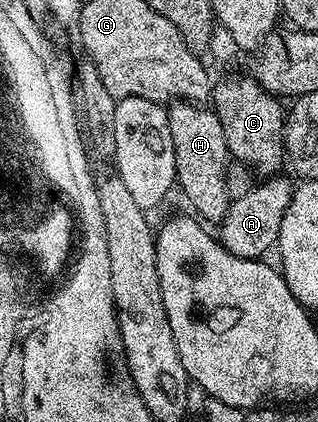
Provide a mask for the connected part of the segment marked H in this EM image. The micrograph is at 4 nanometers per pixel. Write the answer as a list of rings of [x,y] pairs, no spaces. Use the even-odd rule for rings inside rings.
[[[175,100],[167,106],[167,111],[170,139],[174,143],[176,185],[184,192],[185,199],[196,208],[194,213],[197,218],[219,223],[226,215],[230,200],[226,191],[230,154],[222,123],[218,123],[218,115],[211,107],[191,101]]]

